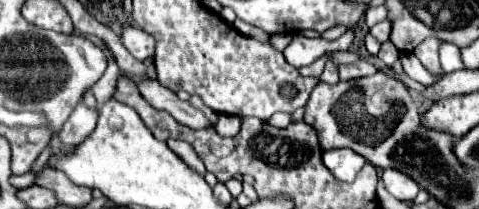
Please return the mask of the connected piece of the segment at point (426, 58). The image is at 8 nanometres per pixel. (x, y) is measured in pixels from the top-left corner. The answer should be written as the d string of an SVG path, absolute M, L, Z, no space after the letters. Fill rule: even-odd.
M425 39L413 53L415 57L431 71L431 73L443 73L439 67L439 57L437 57L437 49L439 49L441 41L437 39Z

